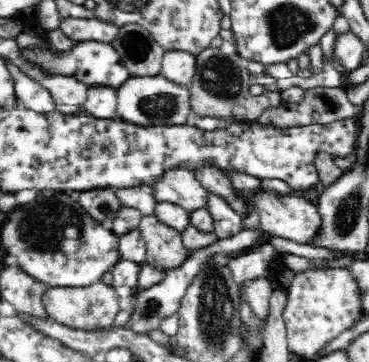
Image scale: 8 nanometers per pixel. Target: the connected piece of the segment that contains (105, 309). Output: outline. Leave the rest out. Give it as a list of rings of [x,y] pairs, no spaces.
[[[101,280],[89,286],[73,288],[49,286],[43,295],[43,304],[49,318],[59,324],[85,331],[107,328],[119,312],[119,298],[111,285]]]

